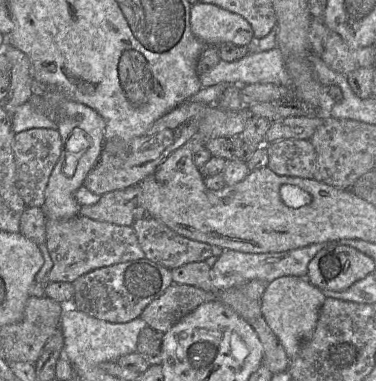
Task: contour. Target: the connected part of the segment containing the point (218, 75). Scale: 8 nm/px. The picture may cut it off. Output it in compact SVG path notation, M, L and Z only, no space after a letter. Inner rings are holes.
M273 28L266 36L256 40L256 52L249 53L239 60L227 62L220 60L212 69L199 75L201 88L218 83L248 85L253 83L274 83L291 86L292 81L286 69L284 57L277 47L277 28Z

